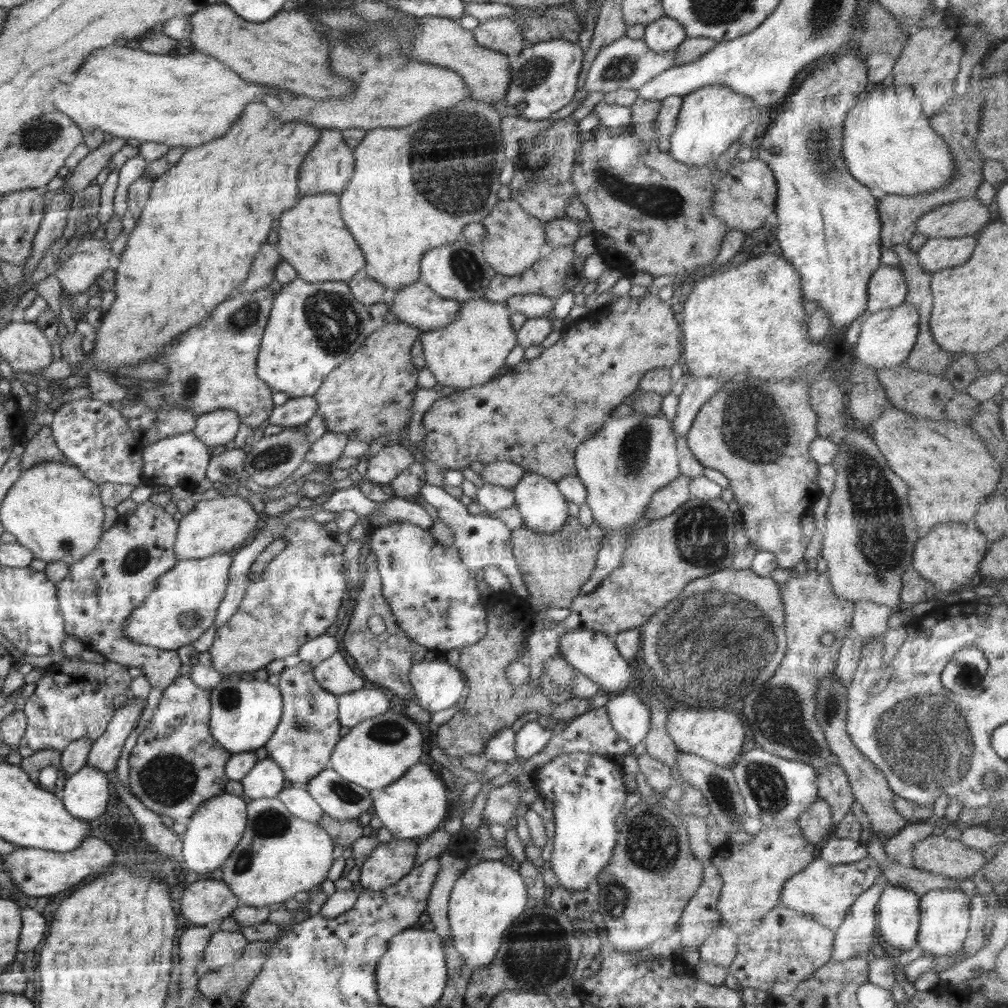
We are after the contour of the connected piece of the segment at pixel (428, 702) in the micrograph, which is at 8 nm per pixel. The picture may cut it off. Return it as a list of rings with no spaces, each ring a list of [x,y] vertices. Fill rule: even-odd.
[[[437,658],[414,663],[409,672],[409,681],[420,706],[430,714],[460,704],[466,691],[461,671]]]

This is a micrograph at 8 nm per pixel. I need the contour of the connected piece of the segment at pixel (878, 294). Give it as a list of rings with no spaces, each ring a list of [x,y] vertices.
[[[882,264],[870,277],[868,287],[868,312],[875,313],[900,306],[906,300],[907,282],[900,268]]]

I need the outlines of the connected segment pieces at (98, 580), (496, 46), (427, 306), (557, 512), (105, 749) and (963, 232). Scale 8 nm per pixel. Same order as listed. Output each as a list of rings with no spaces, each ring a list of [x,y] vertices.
[[[148,499],[140,503],[134,513],[126,515],[114,523],[102,536],[102,541],[96,550],[76,564],[70,565],[66,577],[58,582],[59,602],[66,630],[70,634],[78,636],[86,650],[96,650],[107,660],[121,663],[129,668],[141,668],[152,688],[161,691],[170,686],[180,675],[178,670],[183,664],[178,658],[177,651],[163,651],[130,640],[125,633],[125,622],[130,614],[134,613],[134,610],[144,604],[146,597],[155,589],[158,578],[180,561],[177,560],[173,551],[178,525],[172,515],[166,513],[164,507],[154,505]]]
[[[496,17],[481,22],[473,30],[480,46],[505,55],[518,55],[525,49],[525,40],[519,26],[510,17]]]
[[[418,280],[396,290],[388,305],[396,321],[424,333],[448,326],[457,317],[461,303],[438,296],[425,282]]]
[[[527,473],[512,488],[515,507],[523,518],[523,526],[535,533],[551,535],[566,524],[568,500],[556,483],[535,473]]]
[[[131,697],[121,708],[114,710],[116,713],[106,732],[92,742],[86,765],[106,774],[114,771],[118,756],[122,754],[122,744],[138,725],[144,708],[144,699]]]
[[[968,197],[923,214],[916,222],[916,230],[930,239],[976,236],[991,221],[987,205]]]

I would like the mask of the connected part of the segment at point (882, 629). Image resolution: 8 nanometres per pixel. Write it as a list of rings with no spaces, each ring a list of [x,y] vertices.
[[[872,601],[855,602],[851,628],[860,636],[863,642],[883,636],[889,630],[888,622],[895,608]]]

